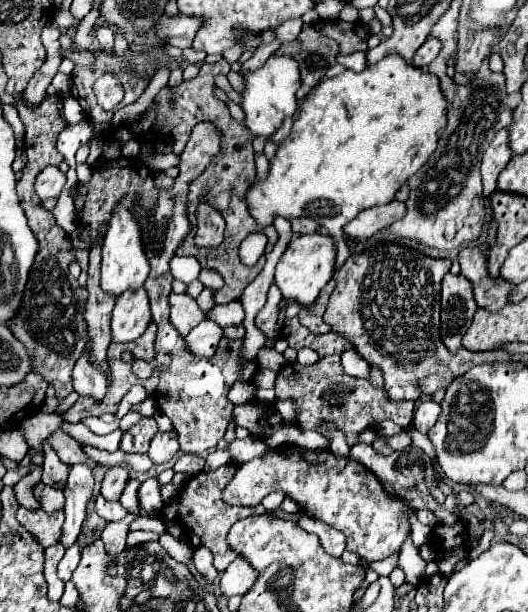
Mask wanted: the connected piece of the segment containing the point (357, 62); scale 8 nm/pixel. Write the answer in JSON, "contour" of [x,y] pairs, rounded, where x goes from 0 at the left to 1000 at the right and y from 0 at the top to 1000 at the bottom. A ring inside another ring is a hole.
{"contour":[[[670,85],[670,88],[663,90],[642,88],[636,100],[642,101],[642,105],[652,105],[652,108],[663,111],[663,114],[674,114],[674,118],[686,118],[686,114],[697,108],[697,101],[693,101],[693,85]]]}

